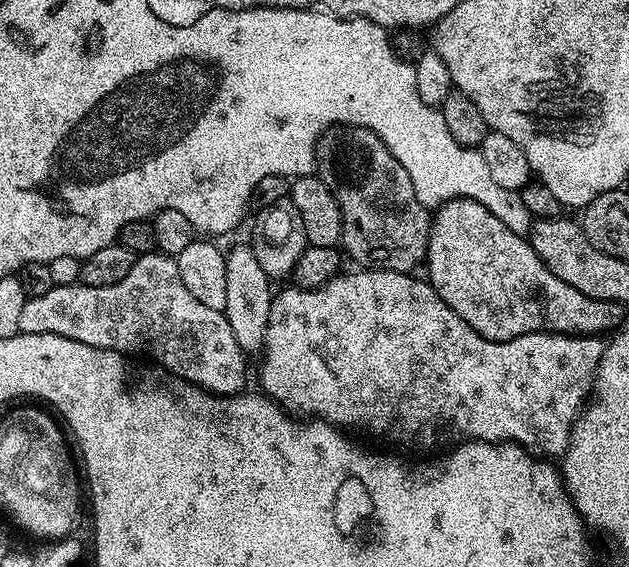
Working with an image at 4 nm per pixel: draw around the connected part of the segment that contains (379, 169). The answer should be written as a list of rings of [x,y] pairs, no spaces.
[[[366,128],[334,130],[329,134],[323,135],[318,142],[318,151],[316,153],[316,175],[322,180],[324,186],[327,187],[332,194],[332,198],[336,200],[339,206],[340,214],[342,215],[342,236],[341,247],[346,247],[345,255],[355,260],[355,265],[361,266],[363,269],[379,268],[380,270],[392,270],[393,272],[409,272],[415,271],[414,267],[421,265],[426,258],[426,247],[428,246],[428,238],[430,237],[430,222],[432,219],[431,213],[425,206],[416,198],[416,194],[412,190],[412,182],[415,177],[408,174],[408,170],[404,170],[404,166],[400,166],[400,162],[396,162],[396,158],[392,158],[392,154],[382,142],[380,138],[372,134]]]

